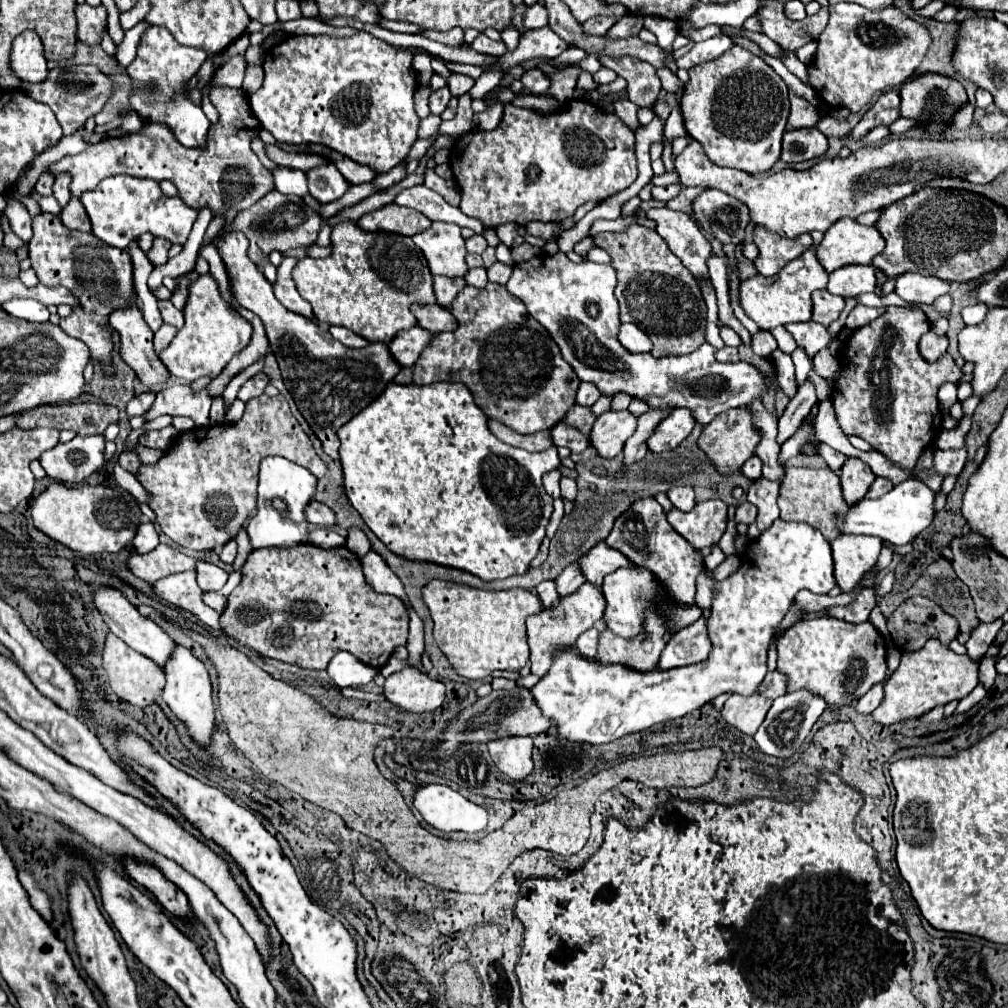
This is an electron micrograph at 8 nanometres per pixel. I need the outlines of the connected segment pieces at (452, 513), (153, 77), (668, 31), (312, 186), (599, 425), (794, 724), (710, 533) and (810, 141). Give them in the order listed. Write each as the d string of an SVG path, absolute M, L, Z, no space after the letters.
M390 383L374 403L338 429L338 439L348 501L394 555L468 571L482 581L528 571L554 509L552 497L542 487L542 475L560 465L556 447L542 453L506 447L490 433L486 415L474 405L474 397L462 383L422 387Z
M150 25L138 43L136 59L128 65L130 77L130 109L140 115L142 121L166 125L178 143L192 149L206 149L206 135L210 121L202 107L194 105L188 97L188 83L198 73L208 55L196 47L182 47L166 27Z
M652 15L644 19L644 27L658 37L658 45L662 47L662 51L672 51L672 43L678 35L678 25L674 21Z
M332 163L308 169L306 177L308 177L308 193L320 203L336 201L350 189L350 183Z
M630 411L602 413L590 431L590 445L604 459L614 459L622 453L624 441L636 431L636 417Z
M804 689L778 697L774 701L774 705L770 707L764 723L758 727L758 731L754 735L758 749L776 759L790 759L802 747L804 739L808 737L808 733L812 731L814 723L818 721L818 717L822 715L824 709L826 709L826 703L820 697L814 697L812 693L808 693Z
M708 499L696 503L690 513L682 513L672 509L668 513L670 525L680 533L692 547L712 547L720 541L722 533L726 531L726 515L728 505L720 499Z
M794 129L784 133L782 141L782 161L798 163L824 155L828 149L828 139L814 129Z

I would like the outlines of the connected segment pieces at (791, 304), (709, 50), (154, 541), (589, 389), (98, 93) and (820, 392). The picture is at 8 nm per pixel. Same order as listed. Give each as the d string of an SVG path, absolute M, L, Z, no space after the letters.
M814 231L810 235L814 239L812 249L808 249L802 257L786 263L786 267L778 275L774 275L774 277L756 275L748 281L742 281L742 285L740 285L740 305L746 311L746 315L760 329L774 329L778 325L804 323L804 321L812 319L812 299L810 299L810 295L816 289L826 289L828 273L822 269L822 265L818 263L816 255L814 255L814 247L822 241L824 233Z
M716 35L708 41L702 41L702 43L696 43L682 59L676 61L676 65L680 69L692 69L704 61L710 61L710 59L716 59L720 57L724 51L728 51L732 47L732 39L726 37L726 35Z
M140 523L136 529L136 535L132 539L134 553L148 553L158 545L158 533L152 523Z
M580 383L578 395L576 395L576 405L592 407L598 399L600 399L600 391L592 383Z
M68 65L64 69L52 69L44 83L22 83L20 89L32 99L48 105L56 113L56 119L62 125L64 135L72 135L72 131L78 131L78 127L84 127L90 117L102 111L102 105L108 101L112 93L112 83L94 65Z
M810 369L810 373L808 373L808 379L810 379L810 381L814 383L814 387L816 387L818 401L824 401L824 399L828 399L828 397L830 397L830 393L832 393L832 387L828 385L828 381L826 381L824 377L816 375L816 373L814 373L814 369Z

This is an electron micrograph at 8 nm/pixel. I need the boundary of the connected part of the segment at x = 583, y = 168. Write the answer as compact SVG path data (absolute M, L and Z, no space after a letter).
M586 99L570 101L566 111L548 117L506 103L502 121L496 129L468 131L454 143L450 153L450 167L462 195L460 209L468 217L476 217L490 227L504 223L528 225L530 221L558 223L566 217L572 217L582 203L604 201L624 191L638 177L634 133L616 115L604 113L598 105Z

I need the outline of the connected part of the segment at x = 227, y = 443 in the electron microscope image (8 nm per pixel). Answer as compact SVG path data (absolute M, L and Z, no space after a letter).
M260 395L256 399L250 399L246 403L244 417L238 423L224 423L224 425L210 425L204 429L192 429L182 433L172 451L162 457L154 465L142 465L136 473L136 479L146 489L148 507L156 515L156 523L160 525L162 533L166 533L174 543L192 549L192 551L214 551L220 553L222 547L236 537L238 529L242 527L244 519L256 509L256 485L258 485L258 463L268 455L280 455L286 457L302 467L306 467L316 477L322 477L326 473L326 465L316 455L312 441L302 431L294 415L290 413L288 401L278 397Z

